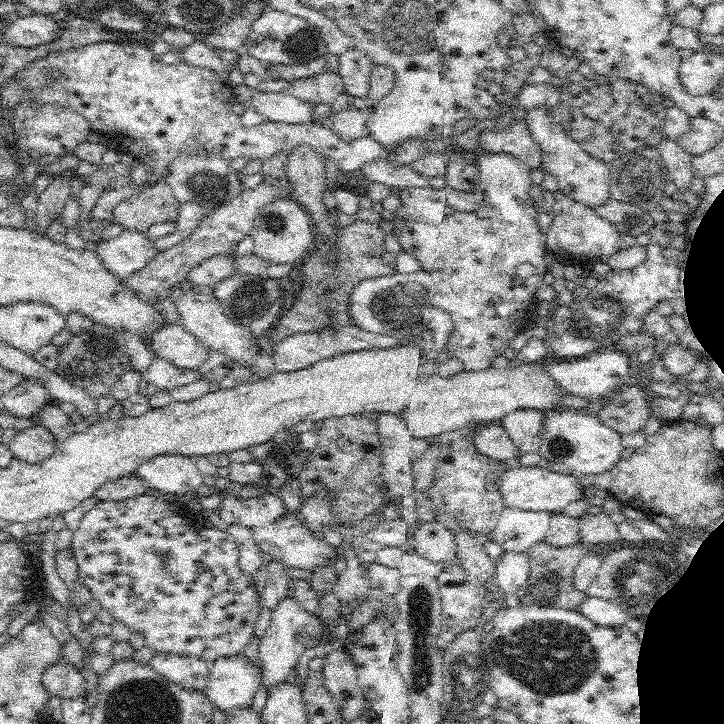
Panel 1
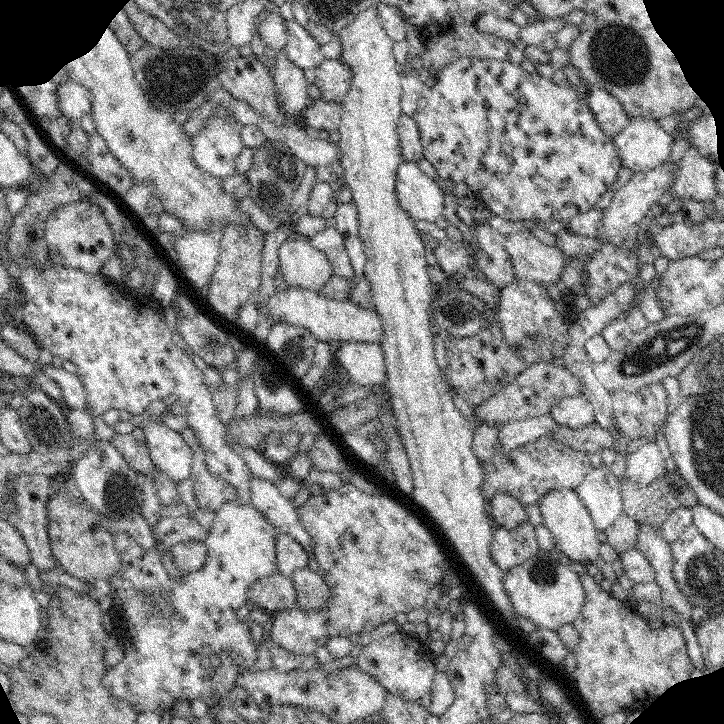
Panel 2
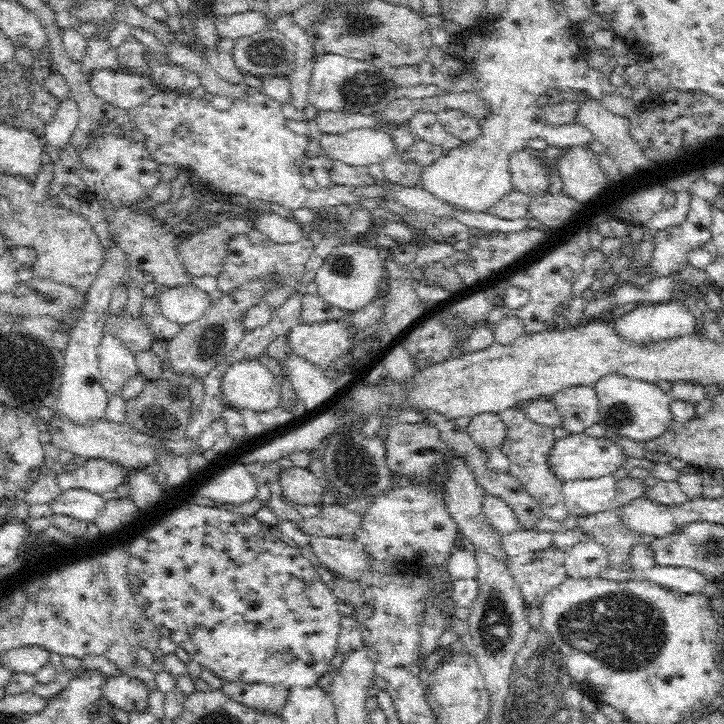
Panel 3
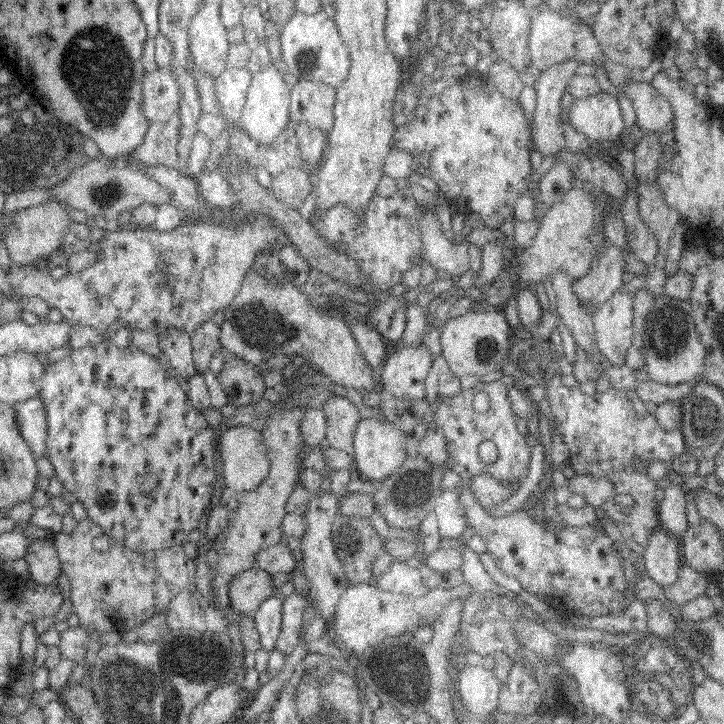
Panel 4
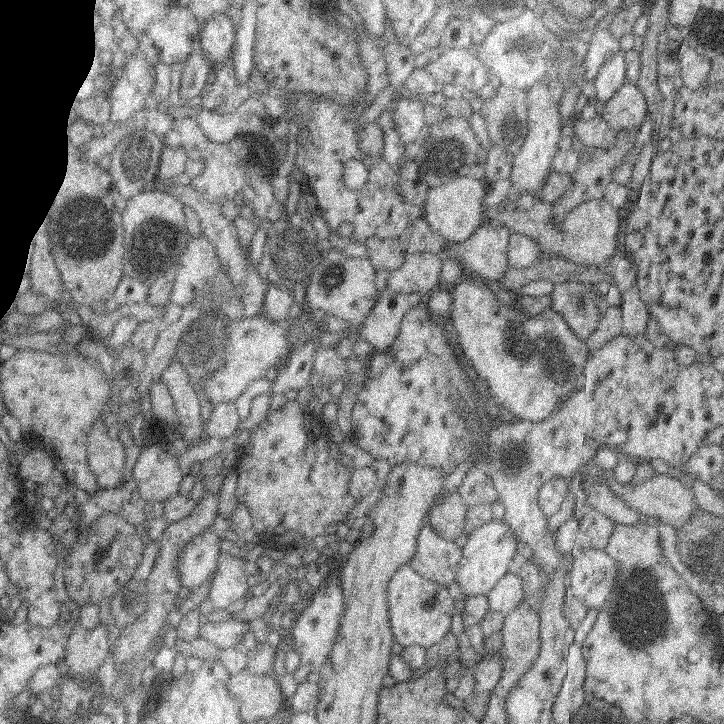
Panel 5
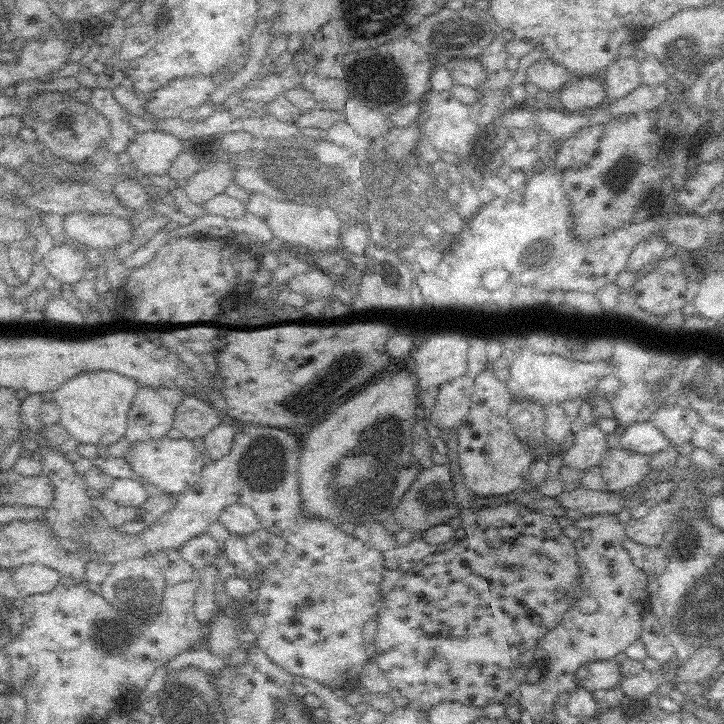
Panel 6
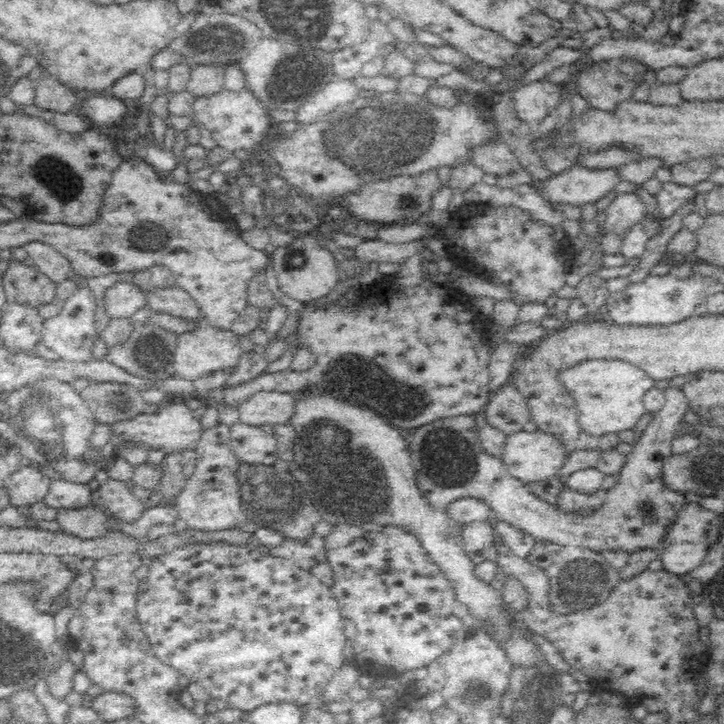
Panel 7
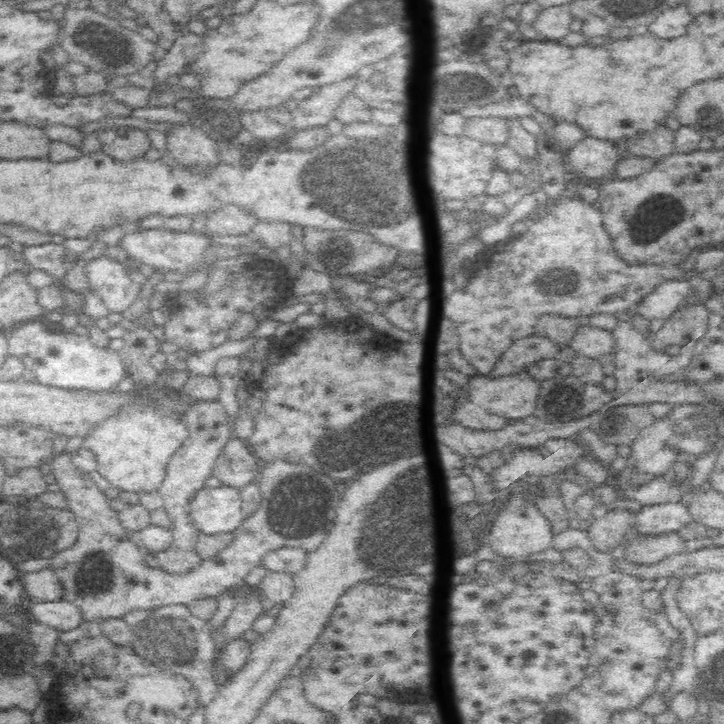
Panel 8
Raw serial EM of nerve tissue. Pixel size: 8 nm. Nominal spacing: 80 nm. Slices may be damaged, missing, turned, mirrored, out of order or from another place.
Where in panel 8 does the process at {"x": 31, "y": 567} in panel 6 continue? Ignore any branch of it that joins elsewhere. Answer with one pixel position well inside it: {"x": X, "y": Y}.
{"x": 61, "y": 616}

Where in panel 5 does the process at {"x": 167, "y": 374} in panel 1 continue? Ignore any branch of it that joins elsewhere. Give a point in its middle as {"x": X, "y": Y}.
{"x": 485, "y": 253}

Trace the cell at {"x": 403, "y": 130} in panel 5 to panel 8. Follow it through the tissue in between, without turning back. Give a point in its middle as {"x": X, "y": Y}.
{"x": 595, "y": 342}

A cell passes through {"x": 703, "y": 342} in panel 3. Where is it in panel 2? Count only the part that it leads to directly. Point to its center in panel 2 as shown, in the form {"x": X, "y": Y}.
{"x": 448, "y": 478}

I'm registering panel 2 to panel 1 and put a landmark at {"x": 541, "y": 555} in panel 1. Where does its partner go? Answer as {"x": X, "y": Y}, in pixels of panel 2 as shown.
{"x": 638, "y": 500}

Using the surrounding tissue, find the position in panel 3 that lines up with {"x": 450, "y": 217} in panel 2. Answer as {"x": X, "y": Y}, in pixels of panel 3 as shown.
{"x": 267, "y": 503}

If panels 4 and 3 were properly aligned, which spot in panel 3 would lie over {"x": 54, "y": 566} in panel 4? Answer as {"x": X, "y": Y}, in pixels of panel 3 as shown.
{"x": 117, "y": 676}

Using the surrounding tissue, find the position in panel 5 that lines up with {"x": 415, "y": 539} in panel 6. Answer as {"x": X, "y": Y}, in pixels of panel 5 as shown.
{"x": 619, "y": 293}

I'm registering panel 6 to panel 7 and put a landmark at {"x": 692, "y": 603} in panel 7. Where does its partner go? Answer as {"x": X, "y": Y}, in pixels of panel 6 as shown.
{"x": 27, "y": 624}

